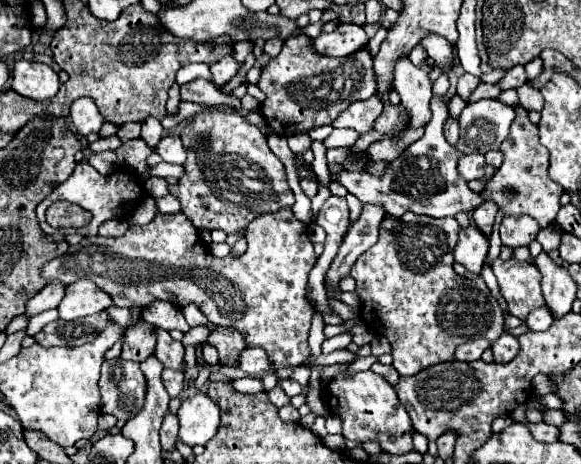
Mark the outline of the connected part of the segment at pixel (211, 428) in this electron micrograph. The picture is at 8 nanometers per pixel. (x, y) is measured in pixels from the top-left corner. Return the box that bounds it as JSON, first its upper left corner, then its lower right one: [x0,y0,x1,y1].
[177,391,221,447]

